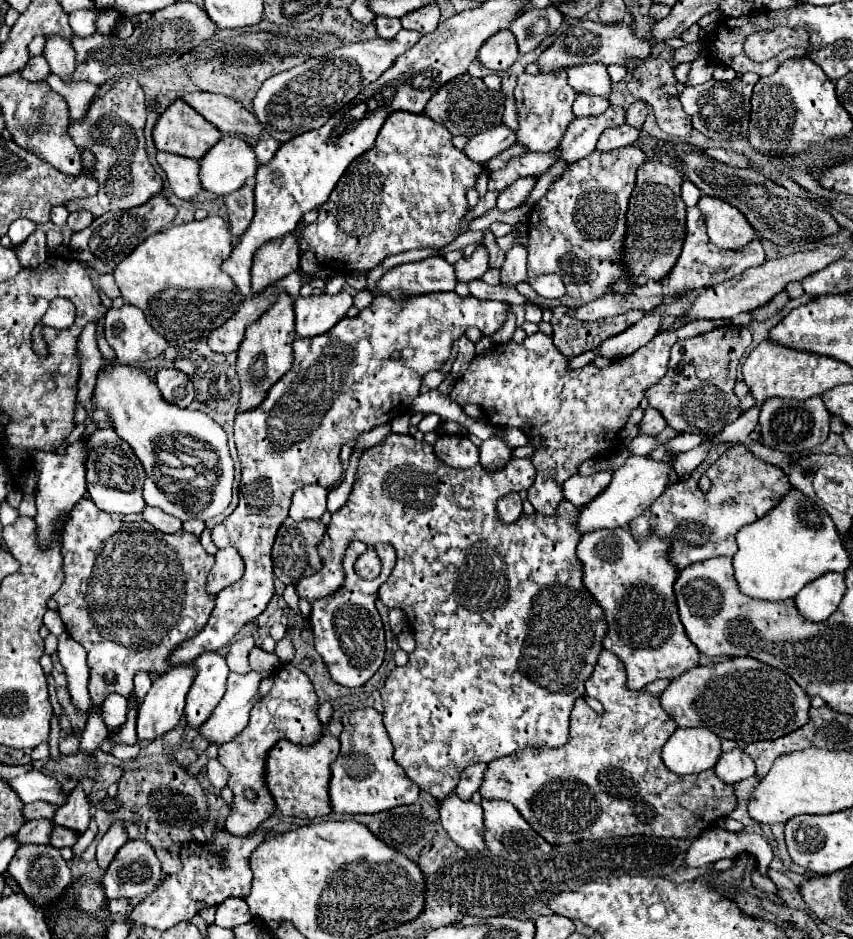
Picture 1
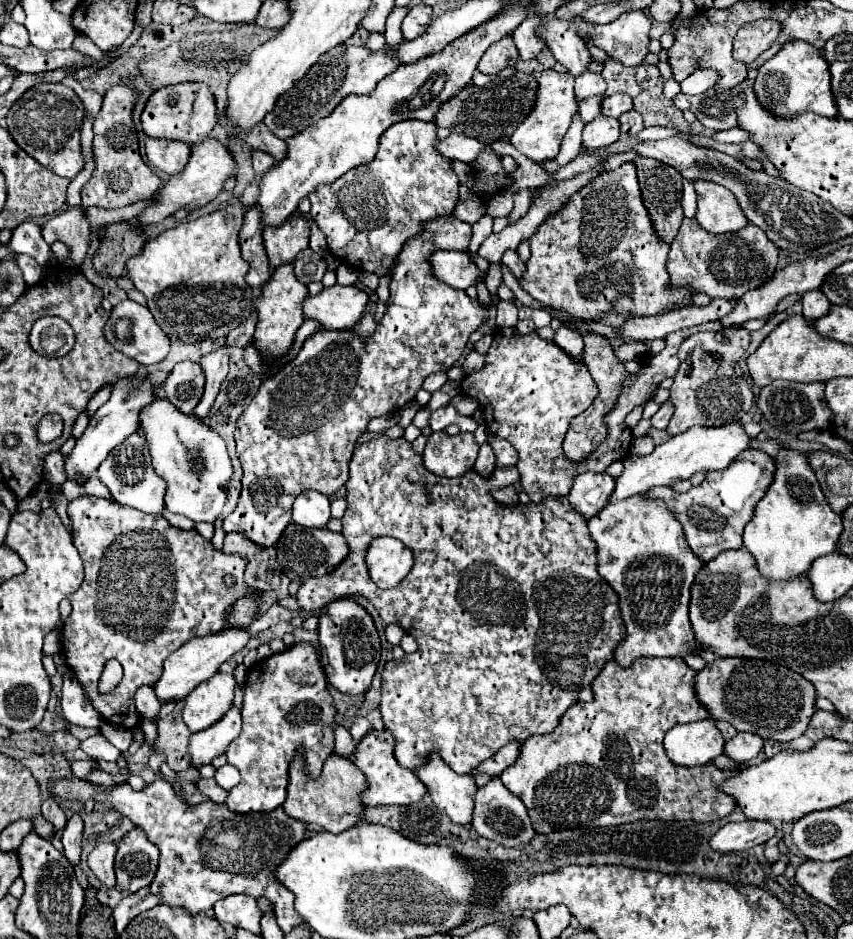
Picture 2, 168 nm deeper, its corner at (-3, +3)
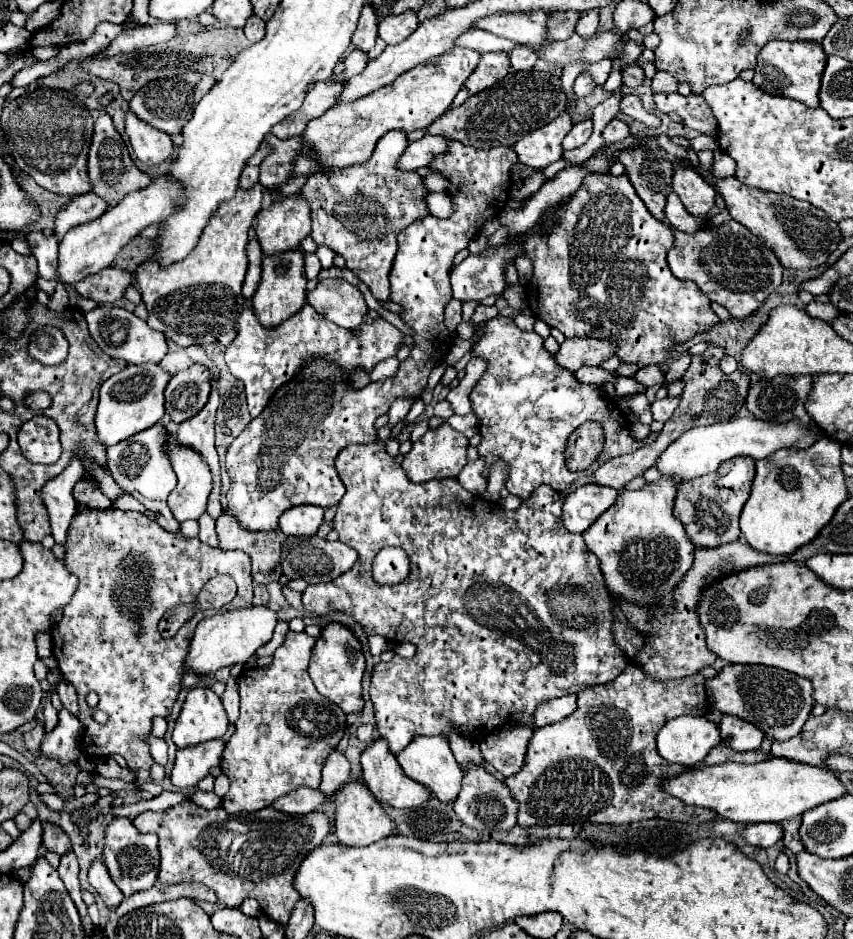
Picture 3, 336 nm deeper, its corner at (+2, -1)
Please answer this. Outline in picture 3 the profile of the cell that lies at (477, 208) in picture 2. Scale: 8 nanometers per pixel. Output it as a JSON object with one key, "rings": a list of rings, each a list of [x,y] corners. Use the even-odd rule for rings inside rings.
{"rings":[[[432,192],[430,198],[426,198],[426,202],[428,202],[432,216],[436,216],[436,218],[450,218],[452,212],[454,212],[454,202],[448,194]]]}

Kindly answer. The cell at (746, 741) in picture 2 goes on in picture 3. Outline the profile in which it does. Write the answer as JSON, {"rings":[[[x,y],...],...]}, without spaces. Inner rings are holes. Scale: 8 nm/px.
{"rings":[[[724,716],[720,722],[720,738],[734,752],[750,752],[760,748],[764,732],[744,720],[736,720],[736,716]]]}

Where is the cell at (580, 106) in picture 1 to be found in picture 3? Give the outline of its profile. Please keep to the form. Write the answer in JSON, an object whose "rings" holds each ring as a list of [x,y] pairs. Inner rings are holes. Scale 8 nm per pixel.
{"rings":[[[580,74],[580,76],[576,78],[576,82],[574,82],[574,92],[576,92],[578,98],[584,98],[584,96],[592,94],[594,88],[596,88],[596,82],[592,80],[590,74]]]}

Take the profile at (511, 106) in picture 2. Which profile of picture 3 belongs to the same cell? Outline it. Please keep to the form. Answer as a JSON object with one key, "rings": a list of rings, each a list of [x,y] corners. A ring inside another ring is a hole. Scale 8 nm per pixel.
{"rings":[[[526,70],[510,72],[496,88],[486,88],[472,94],[462,106],[446,110],[434,124],[430,124],[428,134],[440,134],[450,140],[458,140],[464,146],[490,150],[494,146],[512,146],[522,136],[548,124],[558,112],[564,112],[566,96],[560,88],[560,78],[550,72]]]}

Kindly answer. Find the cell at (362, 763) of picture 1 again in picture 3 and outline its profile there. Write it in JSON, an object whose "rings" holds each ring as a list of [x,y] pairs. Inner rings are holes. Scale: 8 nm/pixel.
{"rings":[[[384,738],[374,740],[364,752],[362,752],[362,778],[364,784],[368,786],[368,790],[372,792],[372,796],[376,798],[376,802],[392,806],[392,808],[414,808],[420,806],[422,802],[426,802],[430,798],[430,792],[426,788],[422,788],[422,784],[414,784],[414,780],[410,780],[404,772],[402,766],[398,764],[398,760],[390,754],[388,750],[388,742]]]}

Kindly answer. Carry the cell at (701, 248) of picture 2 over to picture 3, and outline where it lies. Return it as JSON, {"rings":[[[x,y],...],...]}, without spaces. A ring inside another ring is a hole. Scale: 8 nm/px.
{"rings":[[[724,208],[718,214],[718,226],[706,226],[698,232],[680,232],[672,228],[674,244],[668,250],[668,266],[680,280],[692,280],[712,300],[722,304],[732,318],[752,314],[772,290],[782,282],[782,264],[766,244],[748,228],[738,224]]]}

